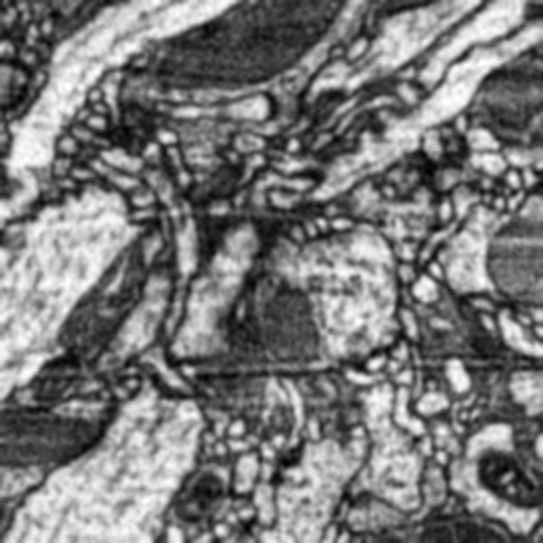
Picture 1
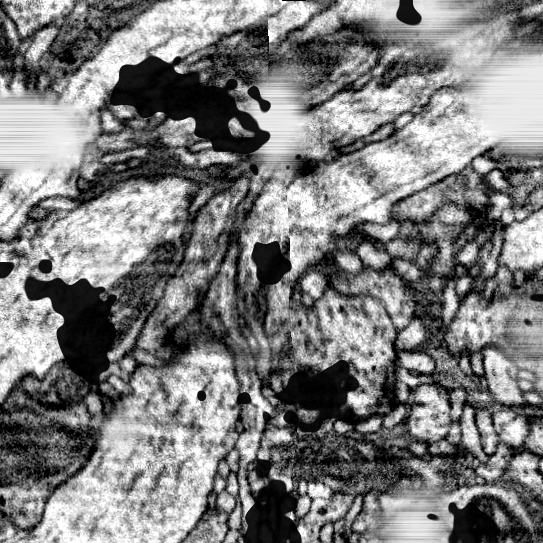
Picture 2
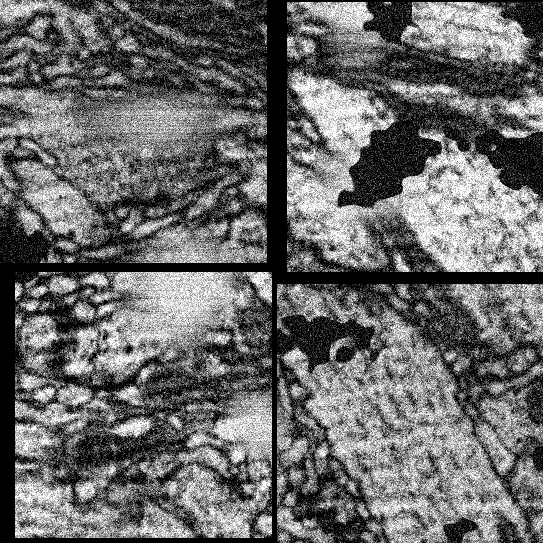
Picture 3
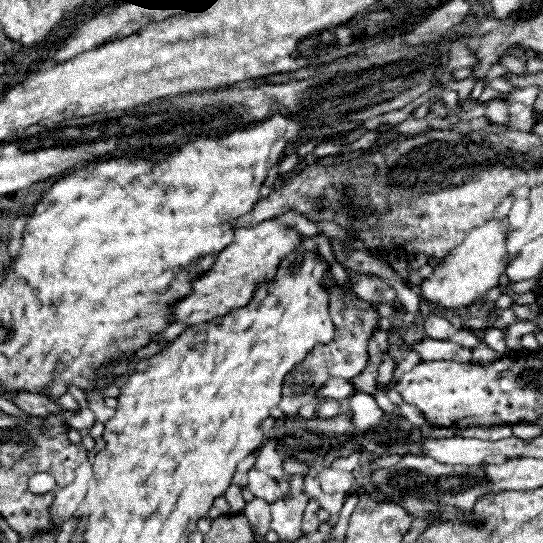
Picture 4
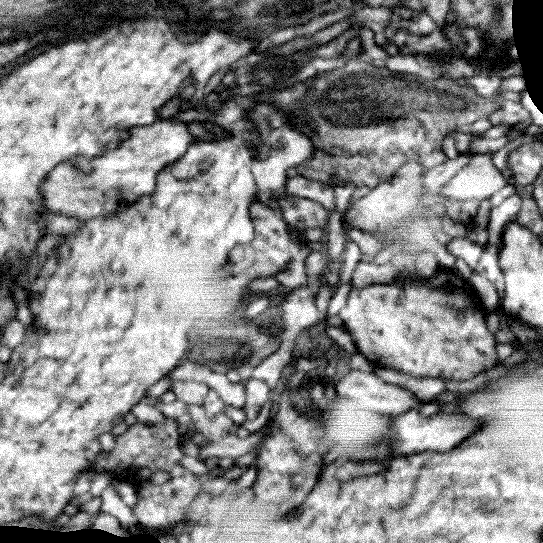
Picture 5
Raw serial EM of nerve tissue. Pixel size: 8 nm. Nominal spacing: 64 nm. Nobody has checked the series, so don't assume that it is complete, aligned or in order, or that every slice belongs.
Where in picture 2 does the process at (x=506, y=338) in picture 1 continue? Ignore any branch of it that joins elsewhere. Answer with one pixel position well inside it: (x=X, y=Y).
(x=500, y=373)

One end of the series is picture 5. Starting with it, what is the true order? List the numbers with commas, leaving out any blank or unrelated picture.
5, 4, 3, 2, 1

